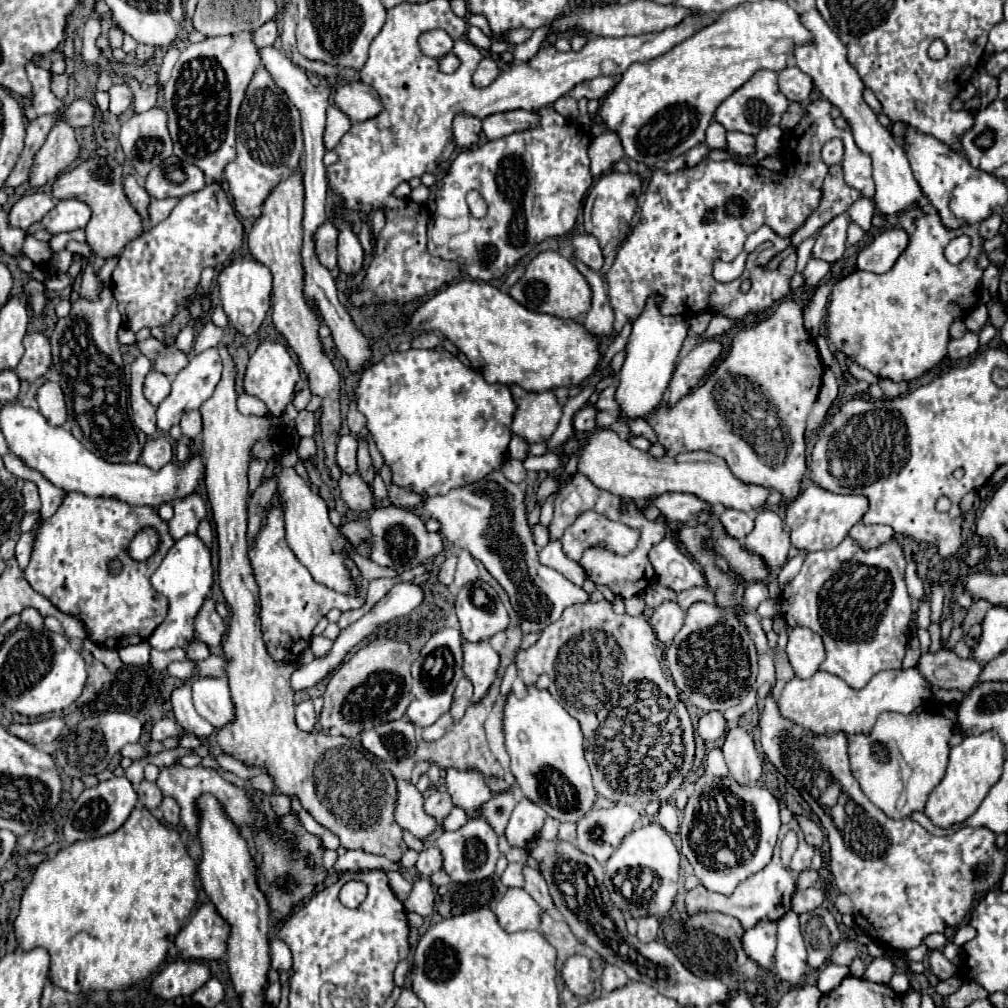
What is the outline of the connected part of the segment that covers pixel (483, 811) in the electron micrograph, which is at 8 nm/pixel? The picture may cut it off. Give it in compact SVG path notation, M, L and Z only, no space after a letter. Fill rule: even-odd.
M503 792L503 794L495 794L489 802L485 802L479 810L477 816L483 818L497 834L505 832L505 826L509 822L509 816L515 808L515 798L511 792Z

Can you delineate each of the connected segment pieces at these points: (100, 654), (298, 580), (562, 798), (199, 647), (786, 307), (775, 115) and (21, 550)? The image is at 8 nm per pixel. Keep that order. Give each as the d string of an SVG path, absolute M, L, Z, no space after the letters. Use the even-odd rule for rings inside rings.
M83 640L83 648L85 648L85 650L89 650L89 652L99 660L99 662L103 662L103 664L105 664L105 668L107 668L109 672L119 672L119 670L121 670L123 662L121 662L121 658L119 658L117 650L101 648L101 646L93 644L91 640Z
M279 506L269 508L264 527L255 538L255 544L249 550L249 562L255 574L255 582L259 586L259 600L261 600L261 624L263 624L263 640L267 652L275 660L295 662L311 640L311 632L317 622L327 616L331 608L339 610L353 610L361 608L365 600L365 588L357 596L345 596L329 590L323 584L317 584L309 570L297 560L297 556L289 550L285 542L285 522L283 510Z
M531 686L527 688L527 696L523 700L509 696L505 704L503 732L505 746L511 756L511 772L531 802L539 804L559 822L577 822L581 816L593 810L597 792L583 756L581 726L547 690L537 690Z
M203 642L187 646L187 658L191 658L191 660L205 660L207 656L209 656L209 648Z
M781 300L761 322L737 330L729 356L707 382L677 404L655 408L645 420L655 430L667 454L707 450L725 458L731 472L745 484L777 490L785 504L801 492L805 474L805 420L817 400L823 376L819 350L803 326L803 310L793 300ZM737 422L771 424L743 434Z
M759 70L753 74L749 82L745 82L739 90L735 90L727 100L723 100L715 112L715 120L727 130L727 132L743 132L757 136L763 128L779 124L783 112L787 110L789 100L781 94L777 86L777 72L773 70Z
M21 534L19 542L17 542L17 556L15 558L17 558L21 570L25 570L25 566L29 564L33 542L35 542L35 534Z

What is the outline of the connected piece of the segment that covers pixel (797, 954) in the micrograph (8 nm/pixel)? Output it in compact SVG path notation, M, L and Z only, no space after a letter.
M795 912L785 914L777 922L777 950L775 950L775 970L779 980L791 986L803 986L807 982L809 964L805 944L799 932L799 918Z

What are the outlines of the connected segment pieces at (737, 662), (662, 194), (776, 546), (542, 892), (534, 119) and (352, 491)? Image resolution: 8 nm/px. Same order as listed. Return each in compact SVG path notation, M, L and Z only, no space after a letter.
M695 602L687 610L685 626L667 648L665 660L681 698L705 712L727 710L739 704L757 678L757 650L745 626L735 614L707 602Z
M825 99L815 100L807 106L803 106L803 118L799 122L799 126L791 132L787 132L787 146L785 146L785 158L789 158L789 174L785 172L771 172L763 166L739 166L735 162L713 162L713 160L705 160L703 164L699 162L693 168L683 168L679 172L673 174L663 174L661 170L655 170L653 178L647 184L645 190L645 200L641 206L641 220L637 226L633 226L627 242L621 246L621 250L617 252L617 258L607 274L607 282L609 282L609 300L611 306L615 310L615 324L613 328L617 332L621 332L623 324L627 320L635 320L643 306L645 306L645 298L649 294L663 294L665 302L661 304L661 312L663 314L681 314L681 316L695 316L699 312L717 312L719 316L727 316L731 320L737 320L737 316L745 316L751 310L767 310L771 308L775 302L779 302L787 292L745 292L741 294L739 286L745 280L751 280L755 272L761 272L763 268L755 264L757 256L771 248L771 242L763 242L761 246L757 246L749 256L747 256L747 266L745 272L741 274L741 278L723 284L717 282L711 276L711 268L715 258L721 258L723 262L731 262L735 260L741 250L743 244L747 240L747 236L755 230L759 230L763 224L767 224L773 232L777 232L779 236L789 236L791 232L795 232L805 218L817 208L819 198L821 198L821 182L825 178L825 162L821 160L821 148L827 140L839 138L843 140L844 157L842 168L844 179L849 186L853 186L855 190L859 190L863 196L873 198L875 194L875 184L871 178L871 162L869 156L863 154L857 146L851 132L844 132L840 128L835 128L831 116L829 116L831 104L825 102Z
M773 510L759 512L755 516L755 528L747 536L745 546L759 554L771 570L779 570L787 562L791 548L789 534L785 532L785 522Z
M525 866L525 892L543 908L543 910L555 910L555 904L553 904L553 898L549 896L549 890L547 890L547 882L545 882L545 878L537 872L537 870L533 870L533 868L529 868L529 866Z
M513 110L513 112L501 112L493 114L483 120L483 132L489 140L497 140L515 132L531 130L539 126L539 114L527 112L527 110Z
M341 474L337 486L339 486L341 498L347 504L347 508L351 508L353 512L371 510L373 492L371 492L369 486L365 486L365 482L361 482L359 474L351 474L351 476L349 474Z

